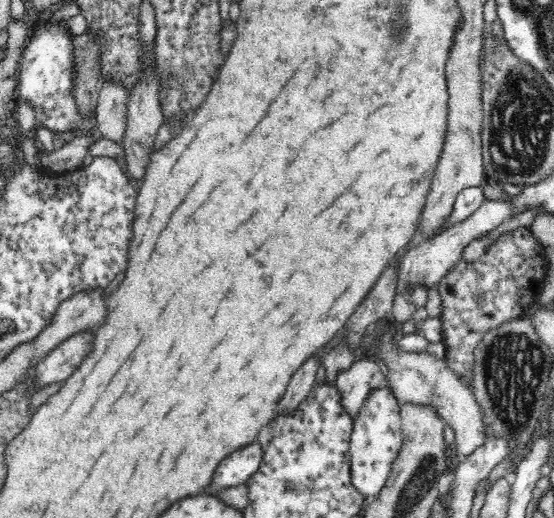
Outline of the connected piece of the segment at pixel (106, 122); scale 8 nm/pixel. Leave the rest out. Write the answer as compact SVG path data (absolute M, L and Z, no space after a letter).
M105 79L100 85L98 103L95 108L96 130L103 139L122 143L127 125L127 103L130 90L117 81Z

